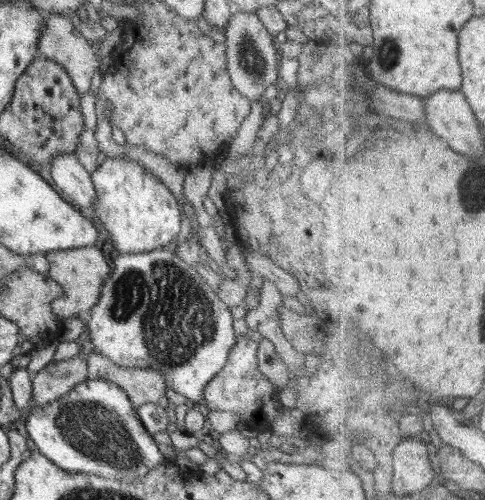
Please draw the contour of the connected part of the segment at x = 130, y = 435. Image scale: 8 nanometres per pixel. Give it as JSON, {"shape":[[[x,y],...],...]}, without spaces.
{"shape":[[[103,378],[85,379],[60,399],[43,406],[43,409],[27,411],[25,427],[38,451],[66,472],[101,475],[108,480],[133,483],[143,479],[151,469],[165,460],[162,453],[164,448],[153,440],[152,434],[139,421],[139,415],[127,395],[119,385]]]}

